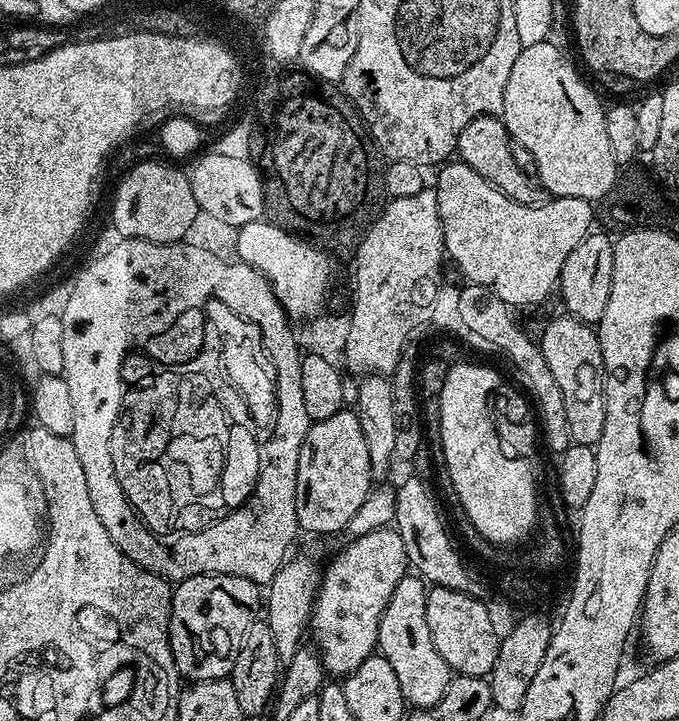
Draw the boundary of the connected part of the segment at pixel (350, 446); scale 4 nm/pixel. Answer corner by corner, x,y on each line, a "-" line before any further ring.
342,410
325,420
317,420
313,423
312,429
306,434
306,442
302,442
302,454
298,454
298,482
296,483
296,523
301,529
308,532
341,532
347,529
350,518
358,514
358,506
366,502
368,493
374,487
374,477
372,474
372,463
370,462
370,450
366,450
366,434
362,432
360,419
356,417
355,411

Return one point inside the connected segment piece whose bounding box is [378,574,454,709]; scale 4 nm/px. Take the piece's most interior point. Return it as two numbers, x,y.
404,634

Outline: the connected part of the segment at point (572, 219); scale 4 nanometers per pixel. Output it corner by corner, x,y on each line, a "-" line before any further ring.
459,162
445,163
437,172
440,173
436,176
434,191
444,227
444,250
451,263
453,260
472,279
469,281
473,285
481,284
494,290
494,294
509,306
540,304
551,292
553,295
562,266
566,258
570,258
570,250
574,250
574,246
578,246
593,227
593,205
582,198
565,196
550,198
545,204
519,204
490,186
486,178
474,174
470,166

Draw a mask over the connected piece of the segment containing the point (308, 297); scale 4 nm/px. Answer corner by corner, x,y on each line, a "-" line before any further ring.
267,220
244,224
237,234
239,263
257,268
268,279
284,313
292,322
304,322
321,315
324,299
328,296
328,283
332,280
332,260
324,252
327,251
323,247

